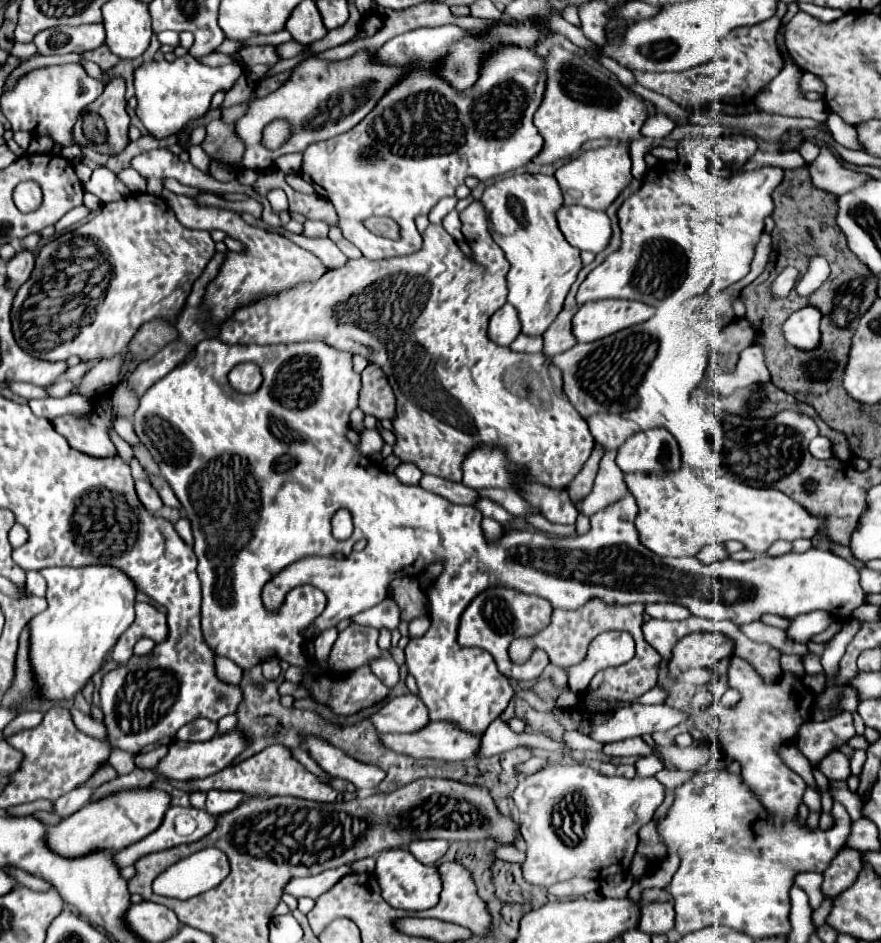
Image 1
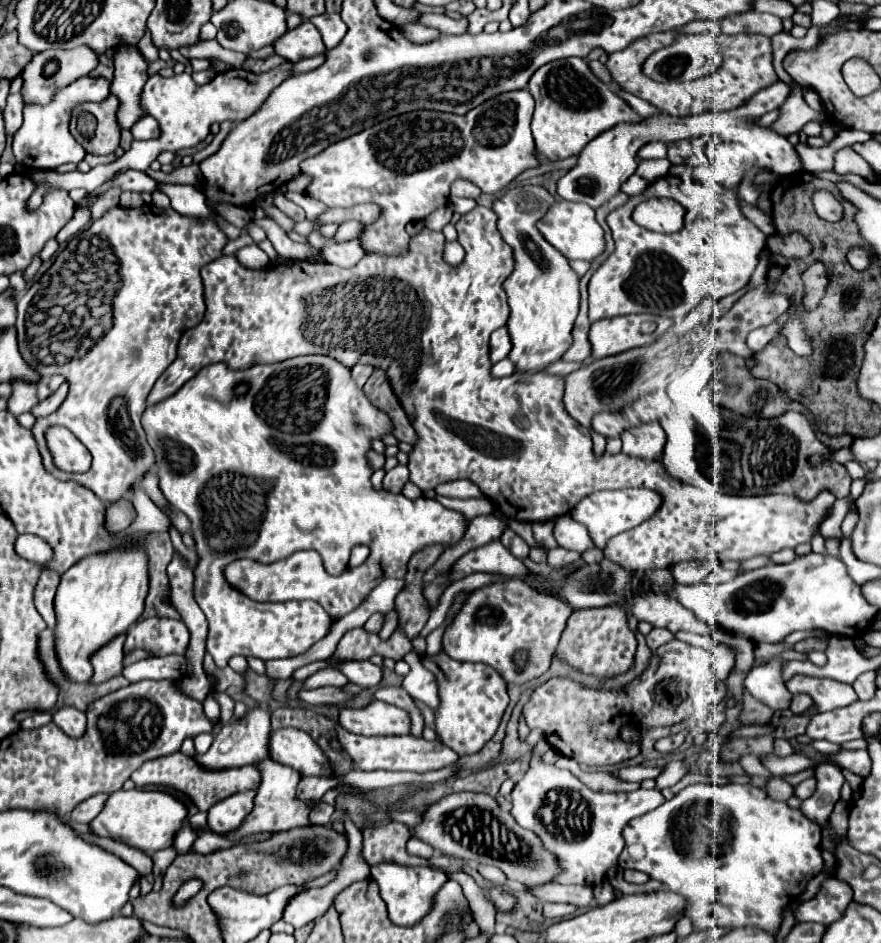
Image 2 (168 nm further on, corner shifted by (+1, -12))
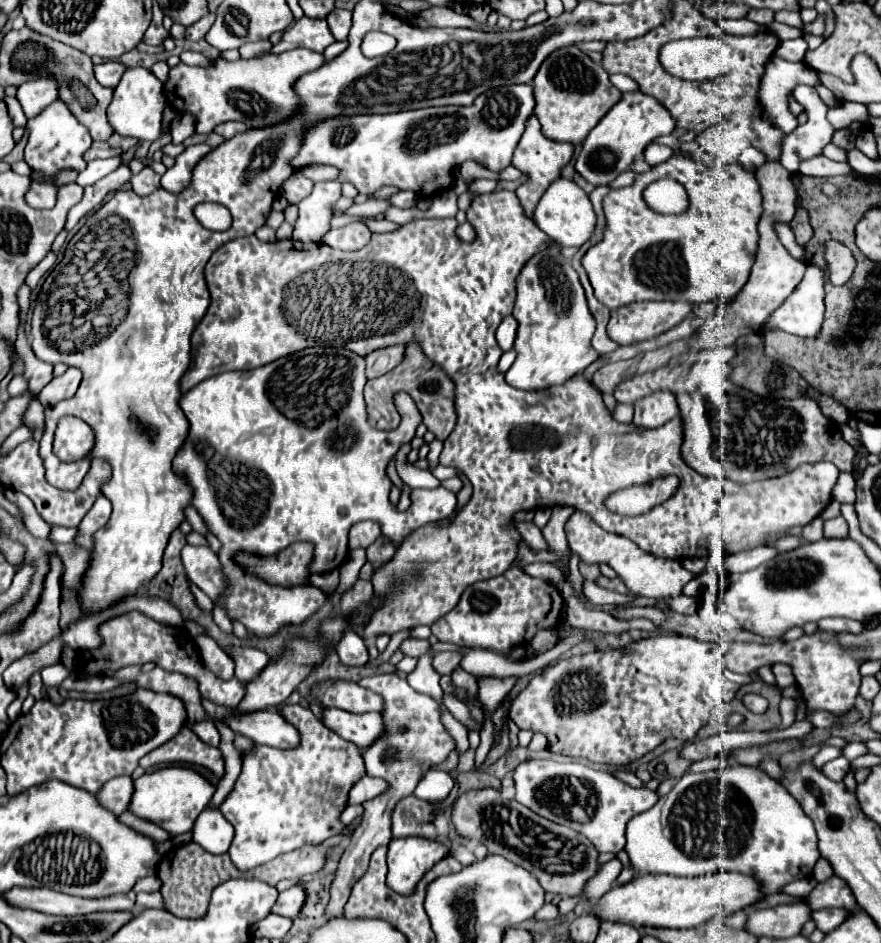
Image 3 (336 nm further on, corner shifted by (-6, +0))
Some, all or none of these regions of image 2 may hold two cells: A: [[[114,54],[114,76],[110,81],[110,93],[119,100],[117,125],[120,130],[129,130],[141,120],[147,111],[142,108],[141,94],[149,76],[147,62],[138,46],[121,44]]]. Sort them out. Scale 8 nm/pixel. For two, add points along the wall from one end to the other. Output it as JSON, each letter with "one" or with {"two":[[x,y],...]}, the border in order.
{"A":"one"}

